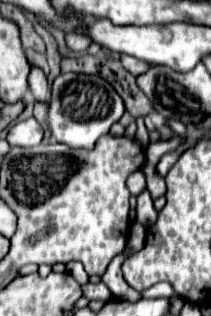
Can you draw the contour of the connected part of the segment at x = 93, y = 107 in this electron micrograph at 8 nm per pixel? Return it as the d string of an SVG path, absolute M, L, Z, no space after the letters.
M60 73L52 83L52 99L48 109L50 131L58 143L74 149L92 149L96 141L110 131L110 127L122 117L124 101L114 87L96 75Z

